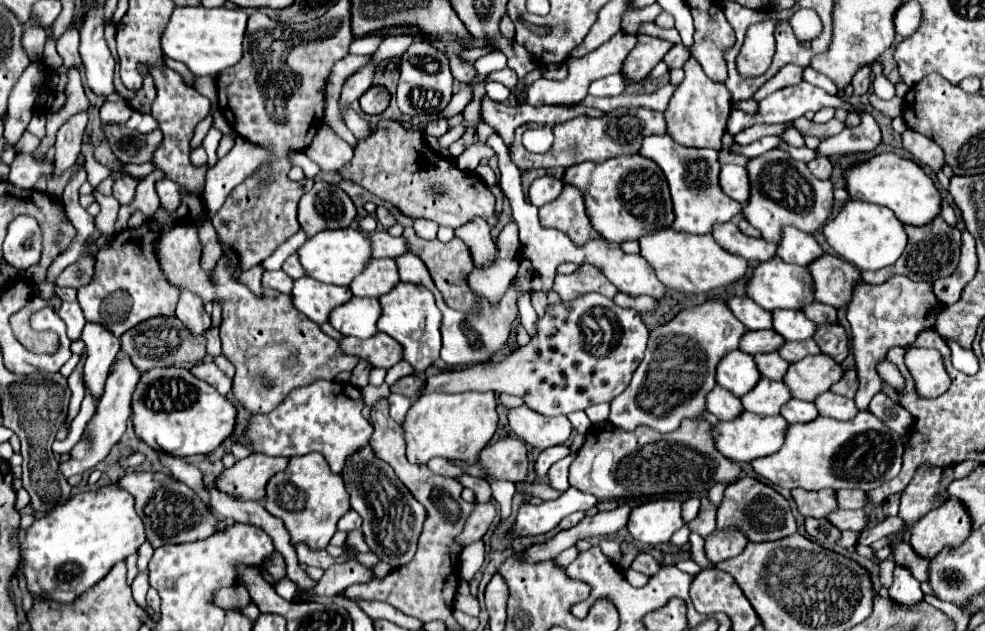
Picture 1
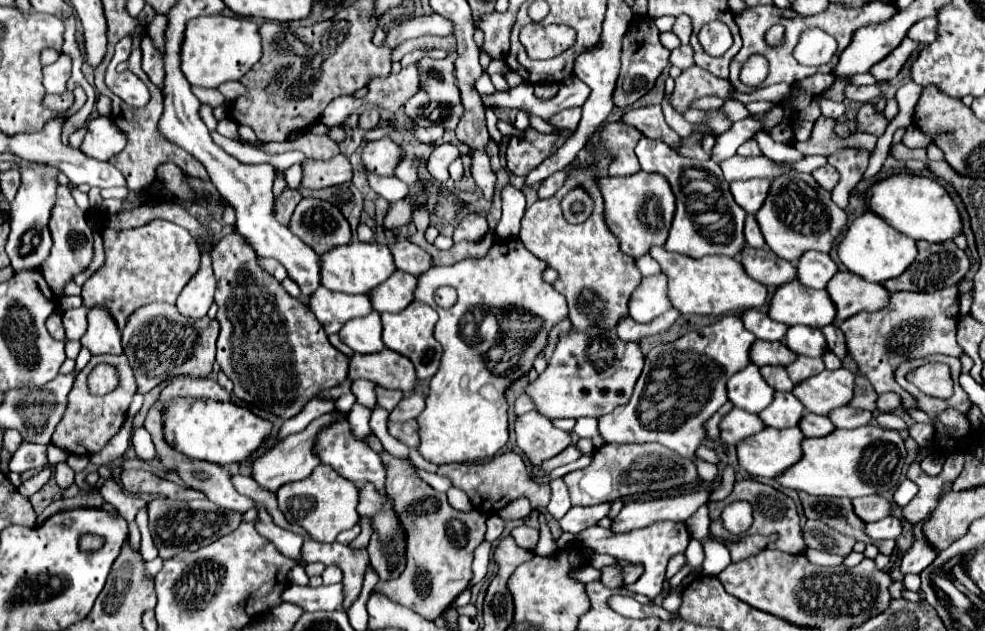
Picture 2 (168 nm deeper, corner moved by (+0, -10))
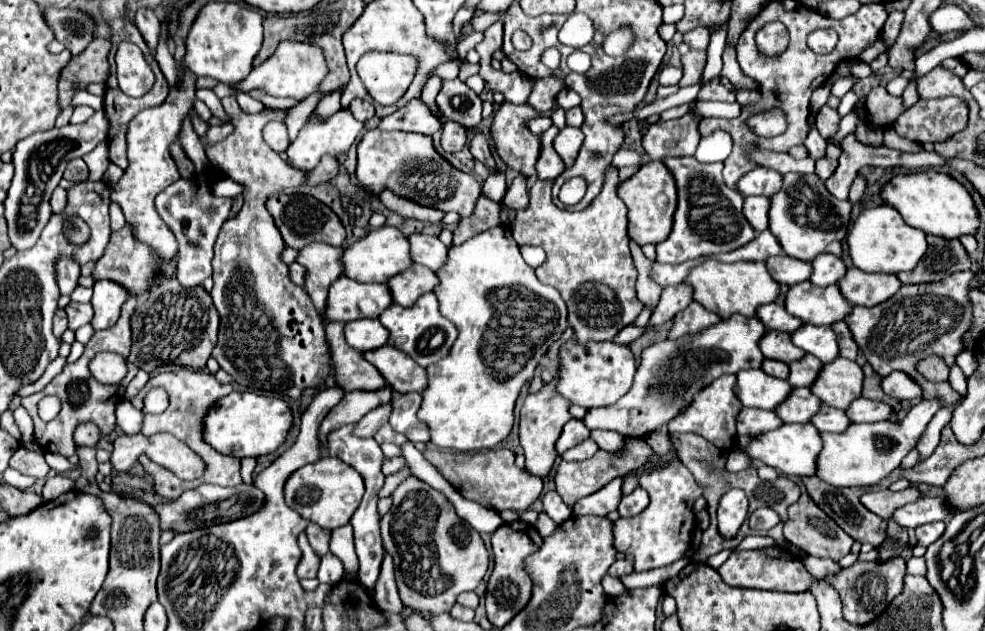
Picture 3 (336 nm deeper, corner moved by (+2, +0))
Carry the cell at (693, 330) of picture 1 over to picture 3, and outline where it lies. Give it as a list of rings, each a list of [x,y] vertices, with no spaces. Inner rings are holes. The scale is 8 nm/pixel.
[[[733,314],[705,328],[703,332],[685,334],[677,340],[661,340],[647,346],[635,372],[631,390],[611,406],[587,410],[583,418],[585,426],[589,430],[613,430],[631,438],[641,438],[657,432],[661,426],[681,414],[681,410],[693,402],[695,394],[699,394],[719,376],[737,374],[743,368],[759,368],[763,354],[757,342],[763,334],[765,326],[761,326],[757,318]]]

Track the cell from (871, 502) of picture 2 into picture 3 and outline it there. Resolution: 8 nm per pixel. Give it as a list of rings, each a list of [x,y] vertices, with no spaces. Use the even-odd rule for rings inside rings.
[[[907,488],[901,492],[877,490],[877,492],[865,492],[861,496],[861,504],[885,520],[891,518],[891,510],[897,510],[899,506],[905,506],[915,500],[919,500],[919,492],[915,488]]]

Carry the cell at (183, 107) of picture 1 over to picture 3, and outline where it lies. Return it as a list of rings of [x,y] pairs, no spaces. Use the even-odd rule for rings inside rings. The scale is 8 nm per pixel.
[[[137,10],[135,14],[135,26],[139,28],[141,36],[145,38],[151,52],[155,52],[161,36],[161,20],[153,10]]]

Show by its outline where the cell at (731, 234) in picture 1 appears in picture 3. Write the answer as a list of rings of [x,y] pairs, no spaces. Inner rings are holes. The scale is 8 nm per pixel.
[[[787,254],[769,256],[765,260],[765,266],[767,266],[769,274],[779,284],[785,284],[785,286],[793,286],[797,282],[803,282],[811,274],[811,264],[809,262],[803,262],[799,258],[789,258]]]

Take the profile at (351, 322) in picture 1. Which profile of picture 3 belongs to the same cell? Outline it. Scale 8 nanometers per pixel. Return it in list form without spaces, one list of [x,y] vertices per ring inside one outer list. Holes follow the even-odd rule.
[[[363,318],[345,324],[345,338],[349,346],[357,348],[359,352],[367,352],[387,344],[389,334],[377,318]]]

